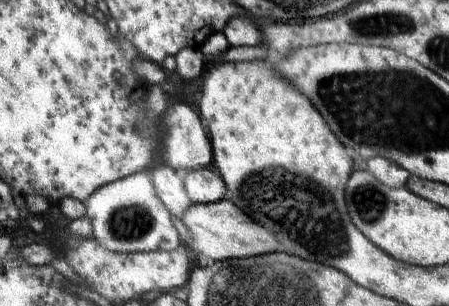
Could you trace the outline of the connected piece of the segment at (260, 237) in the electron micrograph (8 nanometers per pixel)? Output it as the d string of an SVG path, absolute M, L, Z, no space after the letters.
M224 199L208 205L192 204L186 209L181 220L190 233L190 244L186 247L197 255L202 253L210 263L234 258L244 259L282 249L282 245L268 229L260 227L258 222L250 219L241 209L237 209L230 200Z

